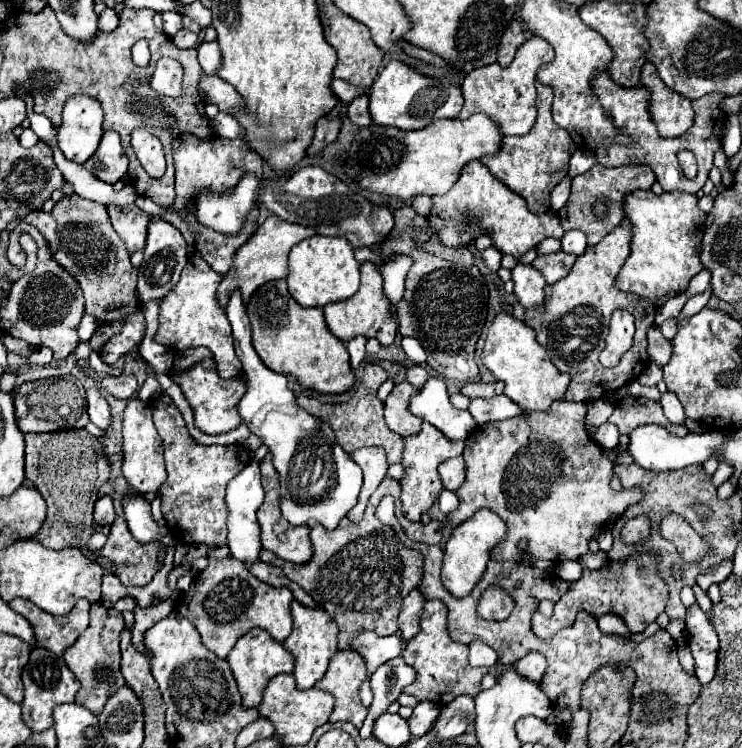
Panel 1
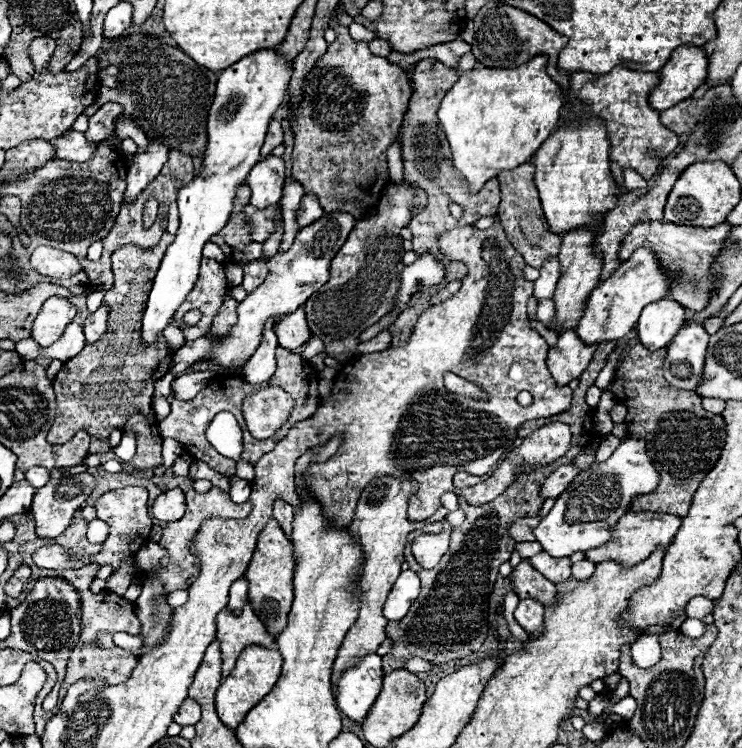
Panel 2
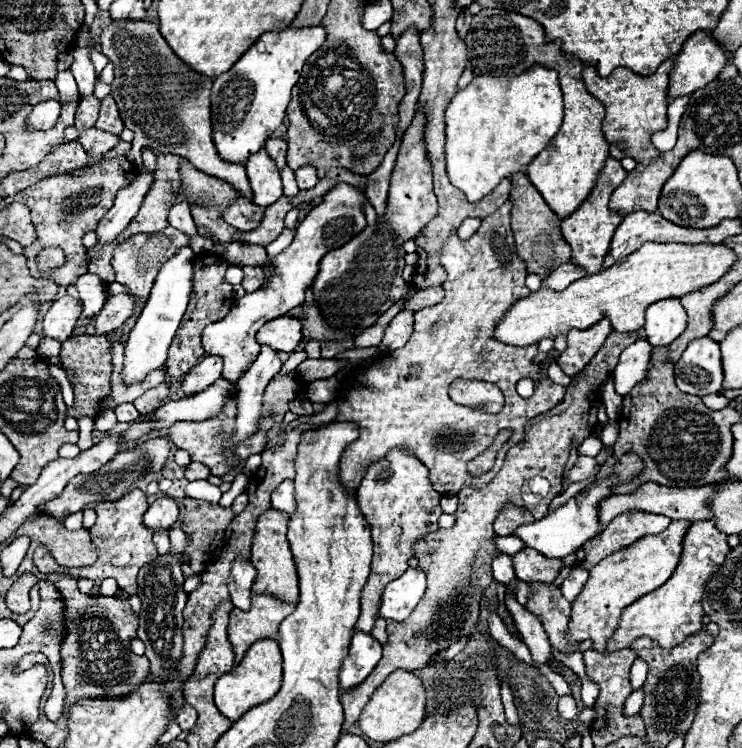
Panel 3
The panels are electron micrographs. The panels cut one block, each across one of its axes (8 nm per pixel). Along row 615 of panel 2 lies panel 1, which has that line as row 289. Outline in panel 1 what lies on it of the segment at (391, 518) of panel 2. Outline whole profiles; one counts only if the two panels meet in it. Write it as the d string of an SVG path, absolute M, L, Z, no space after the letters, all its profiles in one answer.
M362 262L360 272L362 272L362 284L360 284L360 290L352 298L324 306L326 324L340 340L352 340L358 334L362 334L368 338L378 338L382 346L390 346L394 342L396 332L398 332L398 324L396 324L392 310L388 308L388 302L384 300L382 276L380 276L374 262Z

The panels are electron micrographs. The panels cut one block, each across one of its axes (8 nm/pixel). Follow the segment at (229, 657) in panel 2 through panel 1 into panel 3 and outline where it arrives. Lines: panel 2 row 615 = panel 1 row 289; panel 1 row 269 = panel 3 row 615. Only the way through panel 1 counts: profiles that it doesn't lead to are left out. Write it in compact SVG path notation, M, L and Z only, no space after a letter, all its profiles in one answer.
M254 594L248 612L234 608L230 614L228 638L236 654L236 664L260 638L276 638L280 622L294 610L294 606L296 604L286 604L270 594Z

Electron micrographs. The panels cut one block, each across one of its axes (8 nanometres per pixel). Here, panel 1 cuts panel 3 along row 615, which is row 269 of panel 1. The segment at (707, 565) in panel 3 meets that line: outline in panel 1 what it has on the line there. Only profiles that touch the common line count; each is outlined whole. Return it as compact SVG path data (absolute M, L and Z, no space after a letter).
M636 190L626 196L624 212L632 222L634 238L630 244L630 258L618 274L616 288L638 294L654 306L664 306L670 296L682 294L688 280L702 270L698 246L702 244L706 214L698 208L698 198L694 194L676 190L660 196L652 190Z

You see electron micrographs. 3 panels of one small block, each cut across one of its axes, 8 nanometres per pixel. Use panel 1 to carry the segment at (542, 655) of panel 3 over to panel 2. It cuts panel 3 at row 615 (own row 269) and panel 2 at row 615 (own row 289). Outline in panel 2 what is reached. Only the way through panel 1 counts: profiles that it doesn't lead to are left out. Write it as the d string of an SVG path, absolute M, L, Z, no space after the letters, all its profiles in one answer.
M520 600L514 618L528 634L542 634L544 626L544 606L536 600Z

